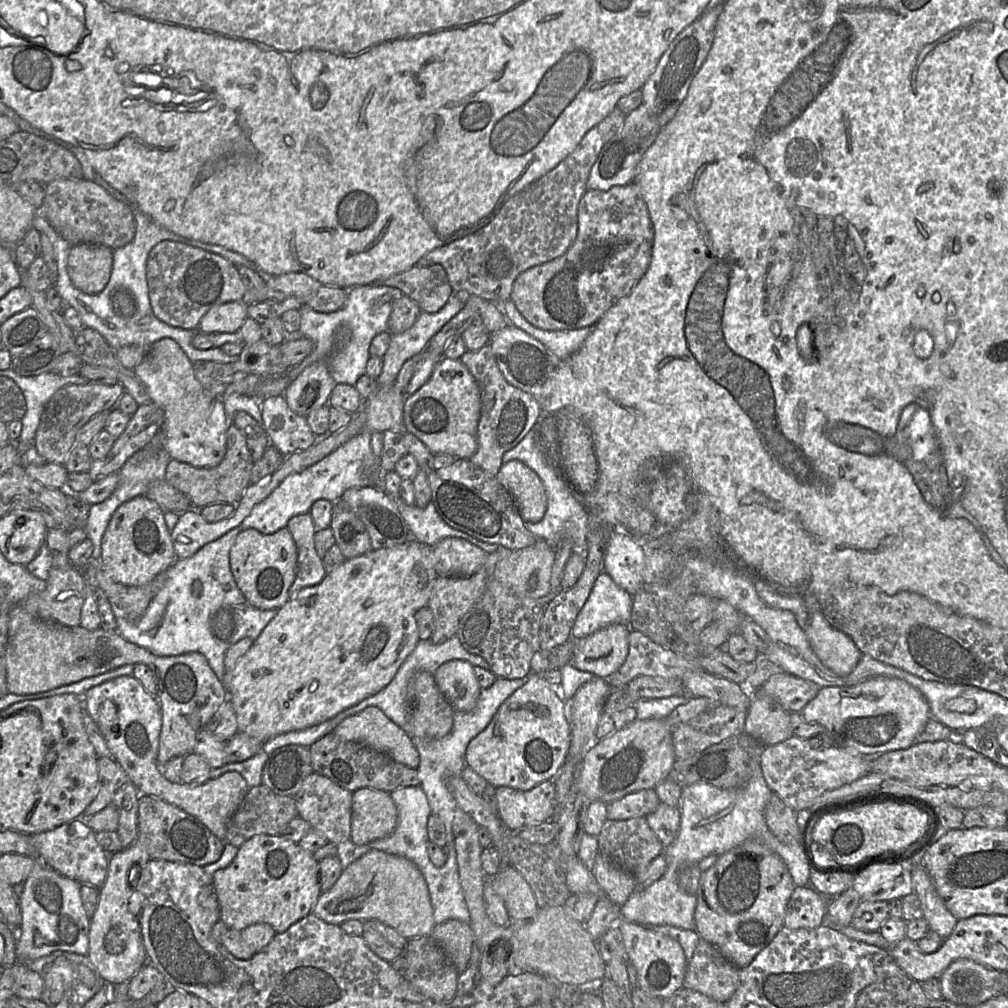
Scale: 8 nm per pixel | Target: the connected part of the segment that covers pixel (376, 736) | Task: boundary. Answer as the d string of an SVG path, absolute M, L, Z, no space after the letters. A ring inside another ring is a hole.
M368 706L357 714L345 718L332 732L341 739L364 743L410 768L416 769L419 765L419 754L412 738L376 706Z

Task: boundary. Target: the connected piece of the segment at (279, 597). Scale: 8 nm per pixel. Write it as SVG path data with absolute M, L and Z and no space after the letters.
M287 527L271 534L262 534L254 528L242 530L230 549L229 562L238 588L252 606L261 610L278 610L288 601L288 590L296 576L297 547Z

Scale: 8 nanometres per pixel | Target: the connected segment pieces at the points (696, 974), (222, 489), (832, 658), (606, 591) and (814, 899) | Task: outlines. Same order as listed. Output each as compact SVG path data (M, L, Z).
M700 937L688 962L683 988L699 991L717 1002L729 1000L739 985L740 969Z
M230 423L227 430L226 452L222 461L214 467L196 467L171 459L167 465L165 480L191 501L192 508L201 508L213 503L235 504L249 486L254 460L247 447L247 437Z
M821 610L809 614L804 633L820 661L840 676L850 674L862 656L853 640L833 627Z
M602 571L576 617L570 639L585 638L611 624L629 626L631 611L632 596Z
M798 887L789 900L784 926L790 929L813 929L823 925L827 917L827 902L815 888Z

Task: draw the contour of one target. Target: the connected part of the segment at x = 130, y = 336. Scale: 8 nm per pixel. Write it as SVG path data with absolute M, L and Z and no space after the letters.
M131 205L130 207L133 209L136 222L134 238L128 244L113 250L113 267L109 282L101 292L96 294L84 293L73 285L67 272L68 255L72 244L65 240L43 215L37 213L33 221L33 227L40 234L46 234L51 241L57 262L55 288L65 306L75 308L81 316L83 326L98 331L114 350L134 344L151 347L155 342L168 337L180 345L192 363L203 361L227 363L235 361L238 356L229 356L220 347L224 343L244 342L243 335L239 330L231 333L214 333L214 347L210 349L199 349L192 344L196 330L171 326L155 316L149 298L146 276L146 263L149 252L156 244L164 240L186 245L189 245L189 241L193 240L177 235L159 223L154 222L137 209L136 206Z

